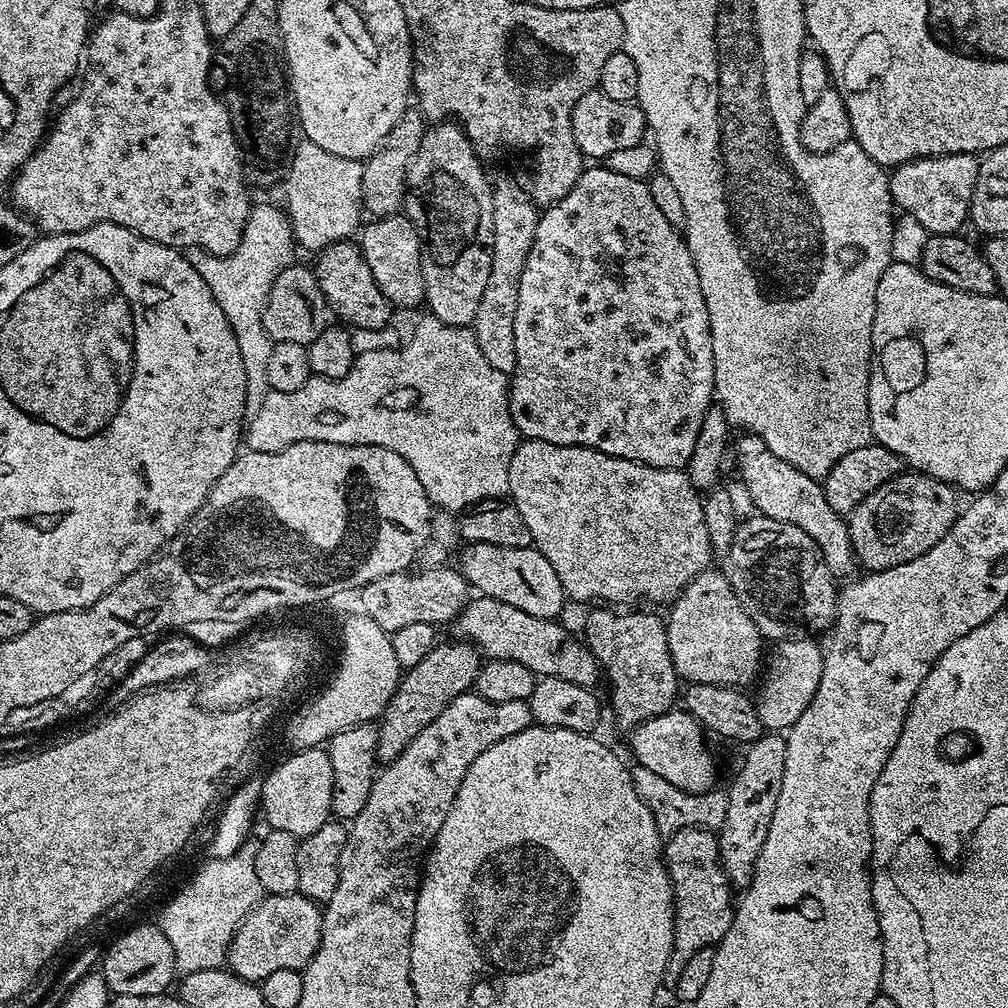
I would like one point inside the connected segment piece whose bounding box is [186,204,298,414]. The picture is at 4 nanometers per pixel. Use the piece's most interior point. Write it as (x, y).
(240, 282)

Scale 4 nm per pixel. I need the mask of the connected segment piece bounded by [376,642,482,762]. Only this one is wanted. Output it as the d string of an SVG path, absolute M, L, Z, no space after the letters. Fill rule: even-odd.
M455 642L456 644L437 643L435 648L418 662L418 666L407 669L401 675L400 684L396 688L396 693L392 695L392 701L384 707L384 711L378 720L376 728L376 758L380 762L391 762L406 750L406 746L454 698L463 696L475 685L478 674L482 667L482 657L476 651L476 645L471 642Z

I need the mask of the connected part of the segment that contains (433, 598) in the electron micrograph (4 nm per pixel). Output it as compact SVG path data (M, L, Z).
M450 567L395 572L386 574L386 578L374 578L374 582L359 589L359 611L378 622L378 626L389 634L402 630L402 626L411 626L413 622L451 625L470 599L470 585L461 572Z

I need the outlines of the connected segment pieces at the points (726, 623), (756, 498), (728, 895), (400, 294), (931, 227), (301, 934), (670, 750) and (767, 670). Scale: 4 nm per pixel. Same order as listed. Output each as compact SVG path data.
M709 570L695 576L684 587L683 592L671 601L668 610L668 616L666 615L668 645L677 677L683 678L688 684L721 684L727 688L740 688L748 686L744 684L750 683L752 679L755 681L761 675L760 631L750 618L750 614L746 614L746 610L738 602L723 571Z
M751 434L741 437L734 444L736 468L740 471L740 480L744 483L745 490L748 491L749 502L756 507L753 509L759 515L774 518L778 522L790 522L790 526L798 526L798 530L810 534L833 577L855 577L858 561L851 546L847 519L838 510L830 510L823 483L802 474L802 470L790 466L790 462L782 462L782 458L778 458L778 454L774 454L768 449L766 442L762 442L762 438Z
M694 827L678 830L666 840L662 855L672 883L674 951L668 960L667 975L674 978L682 974L682 966L690 962L690 954L719 944L726 930L730 930L734 888L728 883L724 865L720 862L720 841L715 831Z
M397 214L369 219L359 229L358 243L360 252L366 258L366 266L370 266L374 274L374 282L378 290L382 290L382 294L393 309L412 308L415 304L425 303L420 239L418 230L407 215Z
M959 152L953 156L925 156L906 164L897 164L891 169L888 189L892 203L905 216L912 216L919 222L925 233L934 236L951 236L961 231L960 227L969 219L968 211L972 205L972 191L978 178L980 160L973 153Z
M300 891L265 895L244 915L228 946L227 967L243 980L259 982L275 972L300 972L317 959L322 945L321 905Z
M673 710L661 716L651 716L631 729L630 736L632 752L636 755L635 763L666 778L671 785L694 793L709 792L717 787L716 756L704 741L705 729L687 710Z
M810 638L781 641L772 654L772 664L765 665L758 694L754 703L756 713L764 728L770 732L782 732L790 728L802 716L817 692L824 669L823 649Z

